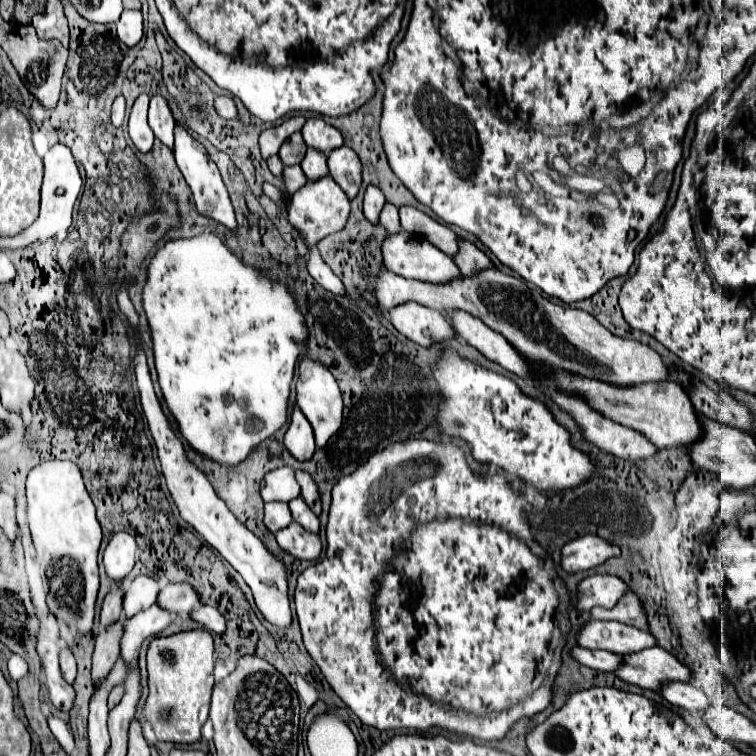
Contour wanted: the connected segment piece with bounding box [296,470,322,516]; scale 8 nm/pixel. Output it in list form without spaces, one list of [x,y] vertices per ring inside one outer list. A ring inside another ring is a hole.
[[[298,470],[296,472],[296,482],[300,484],[300,496],[304,498],[304,502],[310,506],[310,510],[316,516],[320,516],[320,510],[322,510],[320,508],[320,496],[318,496],[318,488],[316,488],[312,476],[306,474],[306,472],[302,472],[302,470]]]

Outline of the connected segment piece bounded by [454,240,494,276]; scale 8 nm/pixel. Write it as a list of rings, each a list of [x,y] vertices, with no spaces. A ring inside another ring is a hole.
[[[460,240],[460,252],[454,256],[454,262],[458,264],[464,276],[476,276],[482,270],[494,268],[490,258],[482,250],[478,250],[474,244],[464,240]]]

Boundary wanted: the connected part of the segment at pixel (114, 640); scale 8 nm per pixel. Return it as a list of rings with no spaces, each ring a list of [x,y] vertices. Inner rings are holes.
[[[120,620],[116,624],[100,630],[100,634],[96,638],[96,648],[94,648],[94,654],[92,654],[92,682],[94,682],[94,688],[114,668],[114,664],[120,656],[120,636],[122,636],[122,622]]]

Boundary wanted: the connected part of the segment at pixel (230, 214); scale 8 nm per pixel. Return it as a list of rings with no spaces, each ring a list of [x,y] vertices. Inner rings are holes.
[[[176,126],[176,142],[174,142],[174,156],[176,156],[176,164],[182,172],[182,176],[186,178],[188,186],[192,188],[192,194],[194,194],[194,202],[196,202],[196,208],[200,214],[204,216],[210,216],[214,218],[216,222],[228,226],[230,230],[236,230],[236,218],[234,218],[234,208],[230,204],[230,196],[228,196],[228,190],[222,182],[222,176],[216,168],[216,164],[208,158],[208,152],[206,148],[194,140],[184,128]]]

